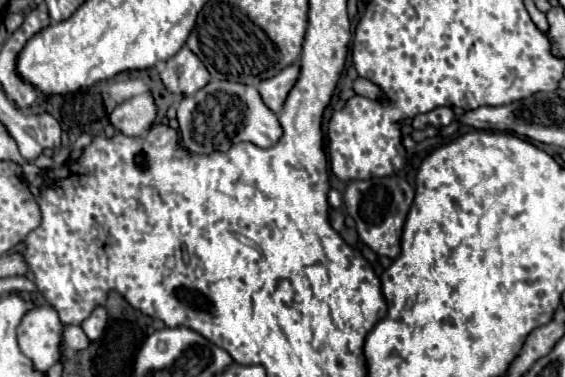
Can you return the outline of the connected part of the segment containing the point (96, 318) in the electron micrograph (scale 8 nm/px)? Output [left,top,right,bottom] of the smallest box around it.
[81,306,107,342]

